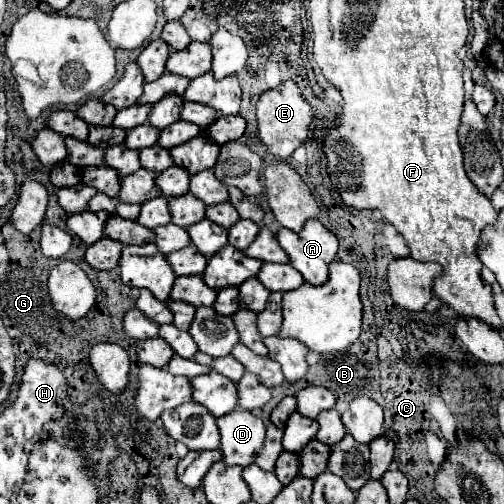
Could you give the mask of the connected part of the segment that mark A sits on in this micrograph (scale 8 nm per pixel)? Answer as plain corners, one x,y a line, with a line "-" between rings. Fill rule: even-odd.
317,219
307,221
299,233
279,229
275,237
289,255
289,265
295,267
309,285
323,285
327,281
327,267
337,255
337,237

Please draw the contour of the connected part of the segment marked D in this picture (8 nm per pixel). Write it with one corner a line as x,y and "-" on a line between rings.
233,409
217,419
221,433
221,453
225,465
247,467
255,461
265,441
265,423
251,411

